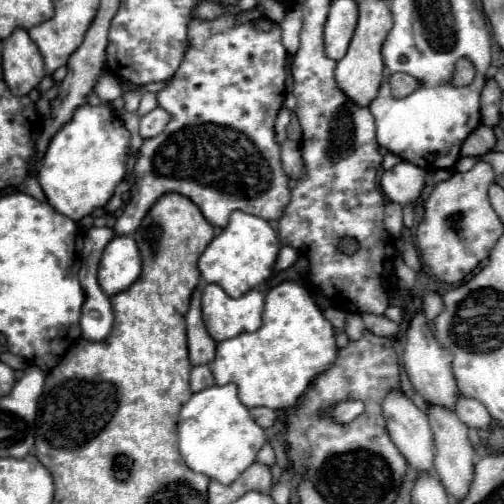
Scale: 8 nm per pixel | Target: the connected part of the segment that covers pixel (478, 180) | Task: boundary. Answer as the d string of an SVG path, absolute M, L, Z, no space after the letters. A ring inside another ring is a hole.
M477 161L467 173L453 173L451 179L437 183L425 201L425 215L417 227L421 261L443 283L461 283L473 269L485 261L503 235L503 223L489 203L489 187L495 183L495 173L489 163Z

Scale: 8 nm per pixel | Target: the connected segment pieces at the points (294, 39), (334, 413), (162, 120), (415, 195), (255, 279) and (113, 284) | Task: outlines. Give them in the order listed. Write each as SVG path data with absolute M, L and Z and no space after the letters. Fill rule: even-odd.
M297 3L293 9L287 11L285 19L281 21L283 45L291 55L299 49L299 31L301 31L301 5Z
M347 401L347 403L339 403L335 405L329 415L339 421L339 423L349 423L353 421L359 413L363 413L363 403L361 401Z
M157 107L157 109L153 109L151 113L147 113L147 115L141 119L139 133L141 133L143 139L155 137L155 135L159 135L159 133L165 129L167 123L169 123L169 113L167 113L165 109Z
M401 161L401 165L395 165L393 169L383 171L381 189L391 203L397 203L401 207L405 207L405 205L415 207L423 193L425 177L427 177L425 169L421 169L413 163Z
M233 211L229 225L207 245L207 249L199 257L199 271L207 283L217 283L219 287L225 287L229 295L237 297L261 285L271 275L277 253L279 237L265 219L243 211Z
M117 235L109 241L99 263L99 285L113 297L129 289L141 275L139 249L131 235Z

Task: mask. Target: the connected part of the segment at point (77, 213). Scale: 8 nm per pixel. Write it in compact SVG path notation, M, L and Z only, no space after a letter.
M93 105L79 107L73 119L51 139L37 175L49 205L73 221L83 219L97 207L105 207L117 183L125 177L127 149L129 131L111 109Z

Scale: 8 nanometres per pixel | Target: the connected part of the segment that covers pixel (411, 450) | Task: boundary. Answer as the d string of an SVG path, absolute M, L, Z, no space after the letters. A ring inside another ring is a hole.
M391 391L385 401L383 401L383 415L387 419L387 429L389 435L393 439L393 443L397 445L397 449L405 455L405 459L409 461L409 465L415 471L433 471L433 455L435 455L435 447L433 447L433 433L427 421L427 415L423 411L419 411L413 401L409 401L401 391Z

